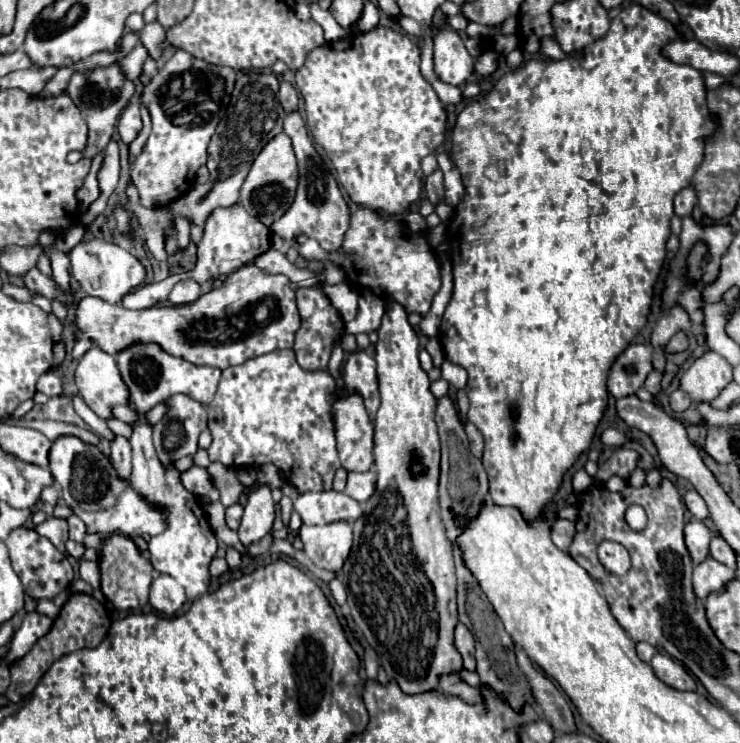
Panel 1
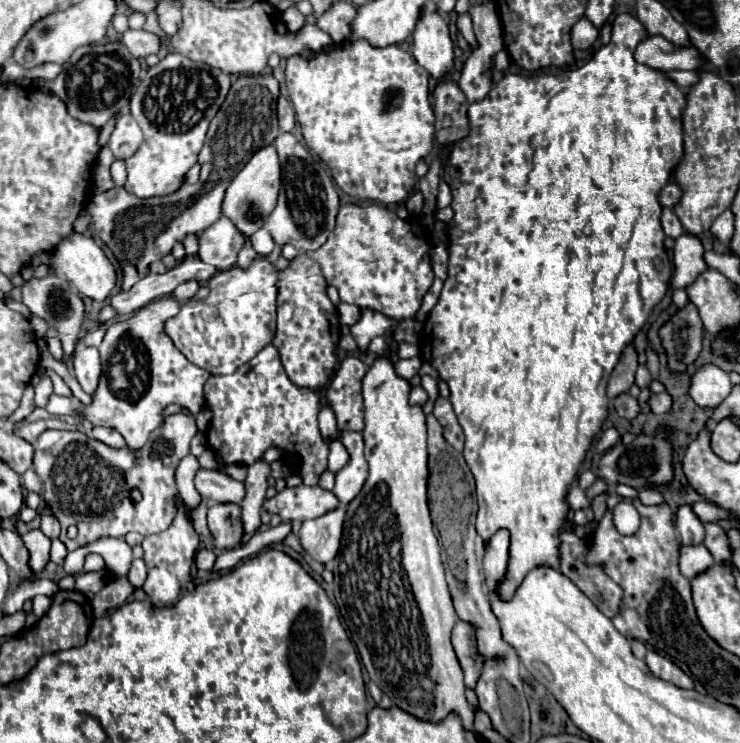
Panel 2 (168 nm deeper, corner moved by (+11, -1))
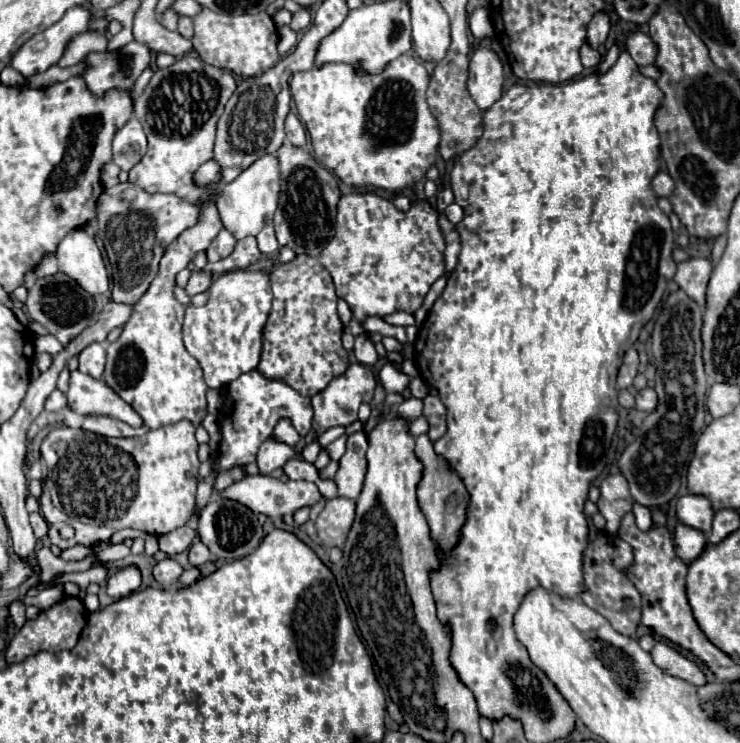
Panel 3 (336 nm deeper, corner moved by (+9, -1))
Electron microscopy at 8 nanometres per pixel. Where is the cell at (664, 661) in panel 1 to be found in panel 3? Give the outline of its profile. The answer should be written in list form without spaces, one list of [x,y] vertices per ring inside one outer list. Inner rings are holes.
[[[657,642],[655,648],[651,650],[651,656],[653,656],[655,664],[659,668],[663,668],[665,672],[669,672],[671,676],[683,678],[691,684],[705,684],[707,682],[705,674],[701,672],[701,668],[693,660],[689,660],[687,656],[683,656],[675,648],[667,646],[665,642]]]

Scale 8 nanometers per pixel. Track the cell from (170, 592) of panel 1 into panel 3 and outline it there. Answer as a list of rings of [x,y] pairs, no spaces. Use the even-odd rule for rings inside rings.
[[[163,558],[163,560],[157,562],[155,568],[153,568],[155,580],[161,582],[161,584],[165,584],[165,586],[175,584],[175,582],[179,580],[181,574],[183,574],[183,568],[181,568],[179,562],[173,560],[173,558]]]

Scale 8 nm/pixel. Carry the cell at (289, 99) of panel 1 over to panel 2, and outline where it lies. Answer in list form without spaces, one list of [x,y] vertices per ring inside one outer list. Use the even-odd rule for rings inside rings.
[[[279,96],[277,100],[277,118],[279,118],[279,128],[283,132],[291,132],[293,126],[295,126],[295,112],[293,112],[293,106],[287,98]]]

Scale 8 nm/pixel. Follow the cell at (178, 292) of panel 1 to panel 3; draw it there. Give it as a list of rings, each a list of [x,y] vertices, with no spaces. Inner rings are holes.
[[[199,270],[199,272],[193,272],[193,274],[191,274],[185,292],[187,292],[189,296],[195,296],[195,294],[199,294],[199,292],[205,292],[209,286],[211,286],[211,272]]]

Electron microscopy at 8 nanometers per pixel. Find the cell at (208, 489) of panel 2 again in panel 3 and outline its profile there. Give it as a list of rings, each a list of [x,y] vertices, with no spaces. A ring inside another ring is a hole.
[[[263,474],[245,476],[243,480],[235,482],[229,488],[225,488],[221,492],[221,496],[237,500],[237,502],[245,504],[247,508],[251,508],[255,514],[265,514],[265,516],[271,516],[271,518],[275,518],[277,514],[279,516],[293,514],[295,510],[299,510],[303,506],[313,506],[317,500],[321,500],[321,494],[319,494],[319,490],[317,490],[317,486],[313,482],[307,482],[307,480],[281,482],[281,480],[273,478],[273,476],[263,476]]]

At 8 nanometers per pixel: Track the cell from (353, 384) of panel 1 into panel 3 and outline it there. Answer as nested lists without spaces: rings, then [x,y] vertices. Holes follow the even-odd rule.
[[[359,362],[351,364],[341,376],[331,380],[331,384],[323,392],[319,392],[319,394],[315,394],[311,398],[313,412],[315,412],[313,414],[313,430],[315,430],[315,434],[323,434],[327,428],[333,428],[333,426],[349,426],[351,422],[355,422],[359,404],[371,402],[375,384],[377,382],[375,382],[373,372],[367,366],[359,364]]]

